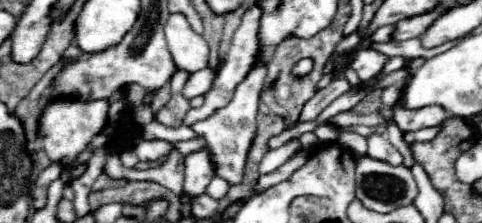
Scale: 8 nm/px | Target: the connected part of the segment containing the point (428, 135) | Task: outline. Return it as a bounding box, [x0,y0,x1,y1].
[404,127,438,143]

